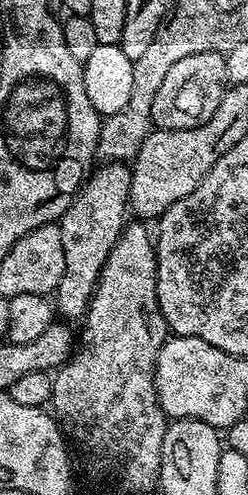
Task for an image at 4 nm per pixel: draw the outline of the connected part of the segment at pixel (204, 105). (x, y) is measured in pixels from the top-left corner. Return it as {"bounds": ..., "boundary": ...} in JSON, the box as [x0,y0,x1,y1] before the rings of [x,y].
{"bounds":[152,51,229,130],"boundary":[[[220,51],[197,52],[197,56],[185,56],[185,60],[169,68],[157,96],[153,96],[152,123],[160,130],[188,130],[197,128],[217,112],[217,104],[229,88],[227,60]]]}

